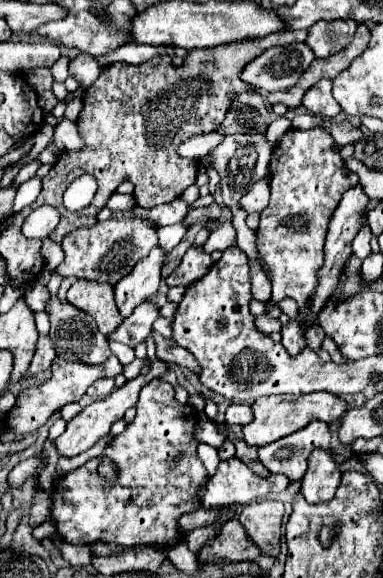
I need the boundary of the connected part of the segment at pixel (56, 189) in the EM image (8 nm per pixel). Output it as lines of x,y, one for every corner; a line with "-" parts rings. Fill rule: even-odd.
288,29
288,31
282,31
282,33
268,35
264,39
240,41
240,43
230,43
230,45
212,47
212,49
196,49
196,51
190,51
186,55
186,61
184,61
182,67
174,67
172,59
168,55
158,55
158,57
142,63
142,65
114,63
114,65
104,67
100,77
96,79
96,83
86,89
84,99
82,99
84,107
82,107
80,117
76,121
80,137
84,139
86,147
82,151
62,153
58,157
52,171
42,179
42,183
44,183
42,193
34,201
34,203
52,203
52,207
56,207
60,211
60,223
52,231
52,241
62,243
66,233
70,233
78,227
84,227
84,225
94,225
96,213
102,207
106,207
108,197
116,191
116,187
122,181
132,181
136,185
136,191
134,191
136,203
140,207
146,207
146,209
162,205
162,203
170,203
172,199
178,199
182,195
182,191
196,181
196,173
198,173
198,161
178,157
178,153
176,153
178,145
182,141
194,137
194,135
204,135
204,133
216,131
222,125
224,115
230,109
232,97
236,93
242,93
242,91
254,91
248,83
240,81
240,71
244,69
244,63
258,57
260,53
264,53
272,45
298,43
298,41
304,41
306,35
308,35
308,31
290,31
-
84,173
90,173
90,175
96,177
98,193
94,195
94,201
84,211
68,211
62,205
62,195
66,191
66,185
70,185
76,177
80,177

